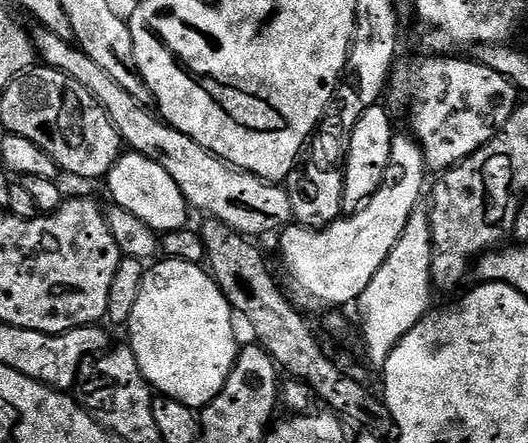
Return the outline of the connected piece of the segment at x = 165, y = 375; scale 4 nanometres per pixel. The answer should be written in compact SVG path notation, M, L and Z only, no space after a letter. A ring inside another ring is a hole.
M163 257L151 266L146 268L137 305L133 305L133 313L125 325L131 338L129 345L137 357L141 373L160 396L176 399L192 409L202 409L214 401L227 384L241 350L240 344L235 344L236 316L215 280L200 264Z

